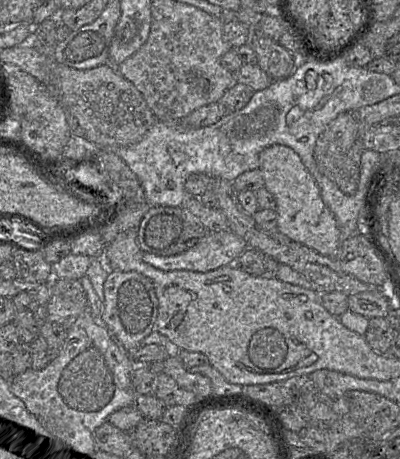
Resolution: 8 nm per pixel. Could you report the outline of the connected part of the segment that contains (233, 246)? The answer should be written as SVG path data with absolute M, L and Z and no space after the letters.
M228 229L210 232L193 247L180 254L158 256L143 253L142 260L163 271L207 272L224 265L233 265L247 248L246 241Z

